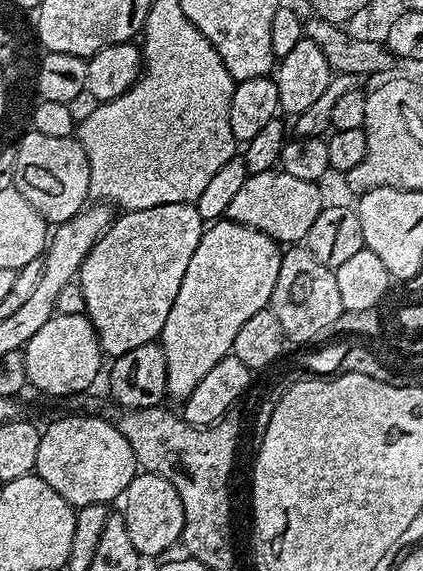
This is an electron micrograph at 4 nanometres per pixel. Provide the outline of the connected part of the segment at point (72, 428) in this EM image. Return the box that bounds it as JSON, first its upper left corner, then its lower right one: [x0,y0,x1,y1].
[34,413,140,509]

